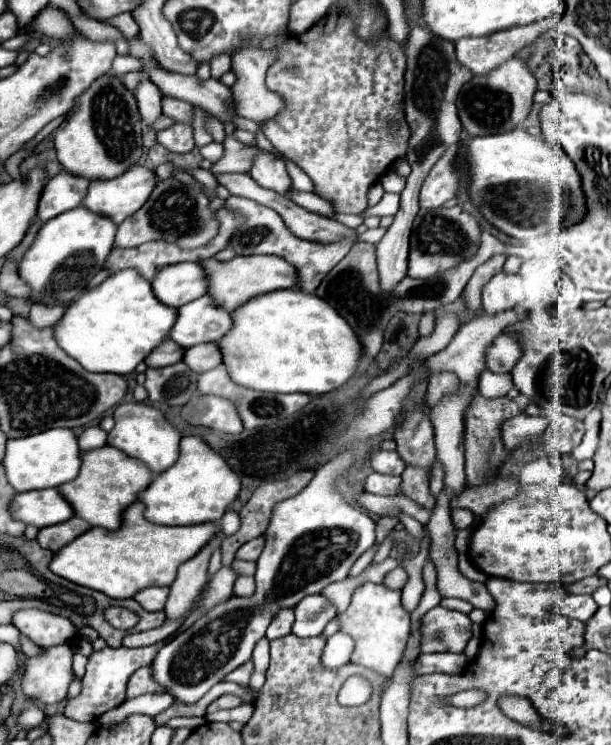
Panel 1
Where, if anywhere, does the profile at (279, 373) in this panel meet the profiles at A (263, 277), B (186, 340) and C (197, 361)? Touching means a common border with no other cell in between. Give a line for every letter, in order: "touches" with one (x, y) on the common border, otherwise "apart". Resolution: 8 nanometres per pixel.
A: touches (262, 294)
B: touches (229, 329)
C: touches (219, 352)

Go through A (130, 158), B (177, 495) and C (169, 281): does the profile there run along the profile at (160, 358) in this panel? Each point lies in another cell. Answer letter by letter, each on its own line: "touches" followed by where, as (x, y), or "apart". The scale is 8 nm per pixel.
A: apart
B: apart
C: apart

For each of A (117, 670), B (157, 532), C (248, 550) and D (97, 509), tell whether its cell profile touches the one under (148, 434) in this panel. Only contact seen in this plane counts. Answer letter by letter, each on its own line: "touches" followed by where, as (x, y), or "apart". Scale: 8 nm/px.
A: apart
B: apart
C: apart
D: touches (132, 457)

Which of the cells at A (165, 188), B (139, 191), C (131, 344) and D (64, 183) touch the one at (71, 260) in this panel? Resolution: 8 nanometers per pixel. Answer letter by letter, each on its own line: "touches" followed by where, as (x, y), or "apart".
A: touches (114, 236)
B: touches (99, 214)
C: touches (75, 299)
D: touches (61, 213)

